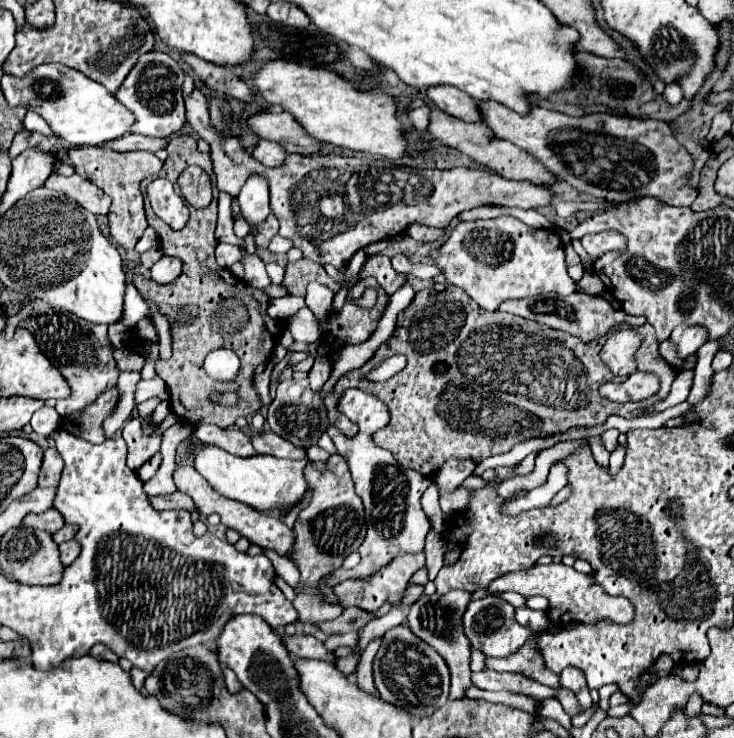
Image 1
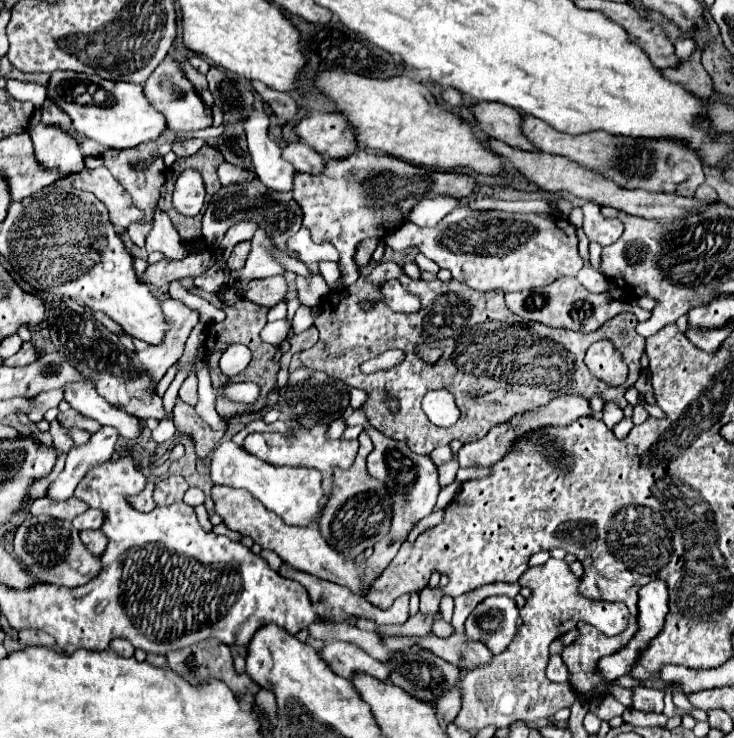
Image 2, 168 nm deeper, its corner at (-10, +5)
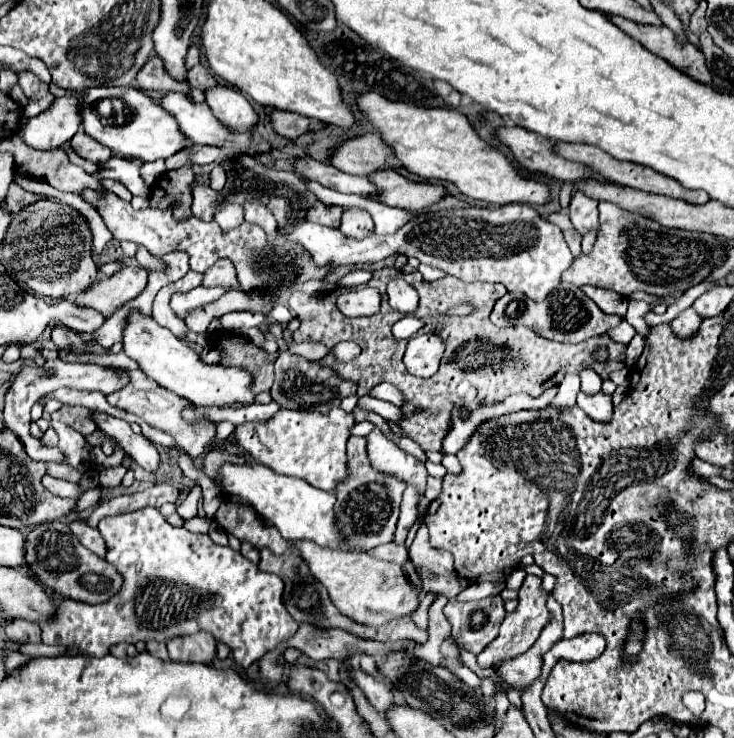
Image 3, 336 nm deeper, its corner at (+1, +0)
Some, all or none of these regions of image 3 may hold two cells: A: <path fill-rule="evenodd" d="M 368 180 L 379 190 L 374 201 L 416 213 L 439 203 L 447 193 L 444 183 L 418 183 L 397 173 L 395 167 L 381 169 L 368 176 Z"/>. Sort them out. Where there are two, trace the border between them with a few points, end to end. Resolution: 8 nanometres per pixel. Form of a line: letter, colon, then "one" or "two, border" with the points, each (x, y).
A: one

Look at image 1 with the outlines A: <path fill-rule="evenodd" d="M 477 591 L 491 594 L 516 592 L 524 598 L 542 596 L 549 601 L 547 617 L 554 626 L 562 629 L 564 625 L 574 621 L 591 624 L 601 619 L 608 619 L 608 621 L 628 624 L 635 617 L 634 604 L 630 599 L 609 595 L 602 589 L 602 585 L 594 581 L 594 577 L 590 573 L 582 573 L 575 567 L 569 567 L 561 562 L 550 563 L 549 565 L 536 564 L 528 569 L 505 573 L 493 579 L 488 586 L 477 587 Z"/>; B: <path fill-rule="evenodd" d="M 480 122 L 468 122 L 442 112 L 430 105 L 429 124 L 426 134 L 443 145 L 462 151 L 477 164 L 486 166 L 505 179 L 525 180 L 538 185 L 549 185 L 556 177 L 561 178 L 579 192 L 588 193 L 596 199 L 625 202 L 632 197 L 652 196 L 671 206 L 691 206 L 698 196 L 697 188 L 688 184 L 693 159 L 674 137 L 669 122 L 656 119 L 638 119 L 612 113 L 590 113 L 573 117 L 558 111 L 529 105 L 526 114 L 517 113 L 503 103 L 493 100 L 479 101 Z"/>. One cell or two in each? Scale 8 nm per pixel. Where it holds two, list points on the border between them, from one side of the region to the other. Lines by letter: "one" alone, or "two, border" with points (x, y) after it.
A: one
B: two, border (481, 119), (495, 136), (508, 140), (529, 152), (556, 176)

